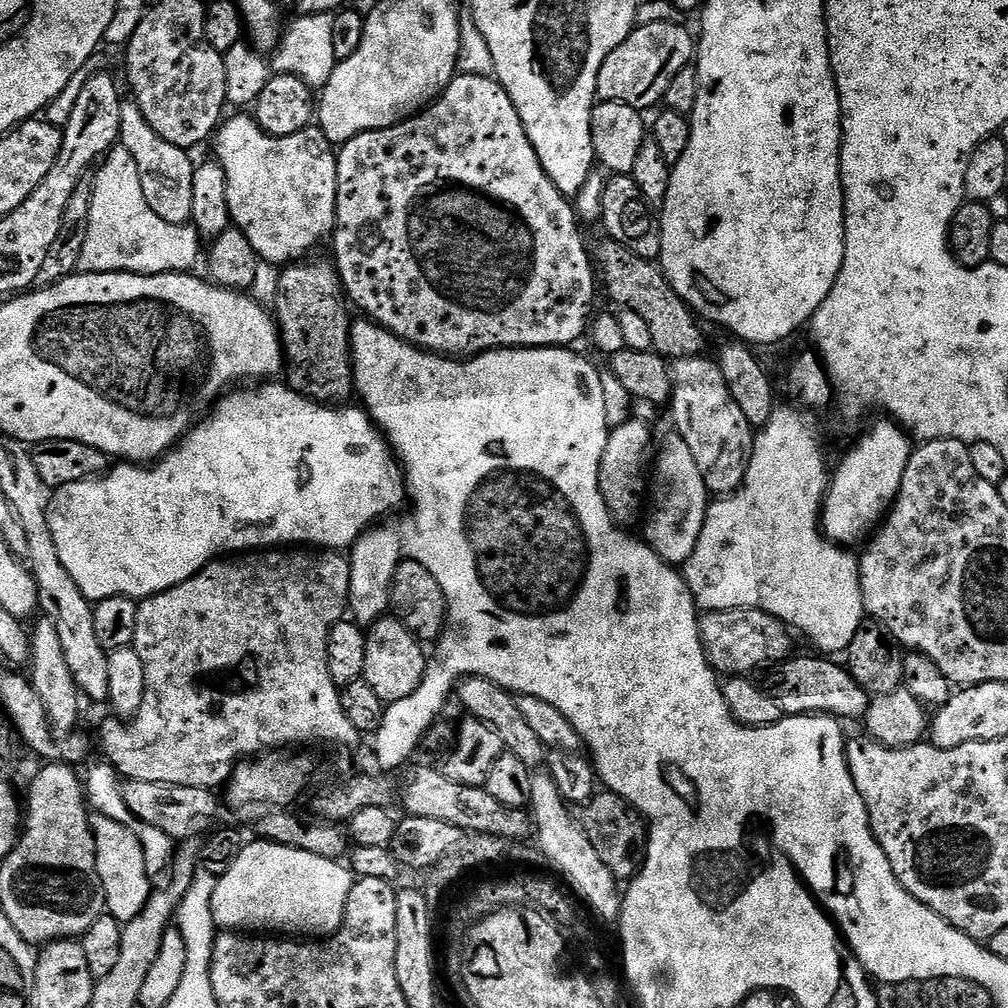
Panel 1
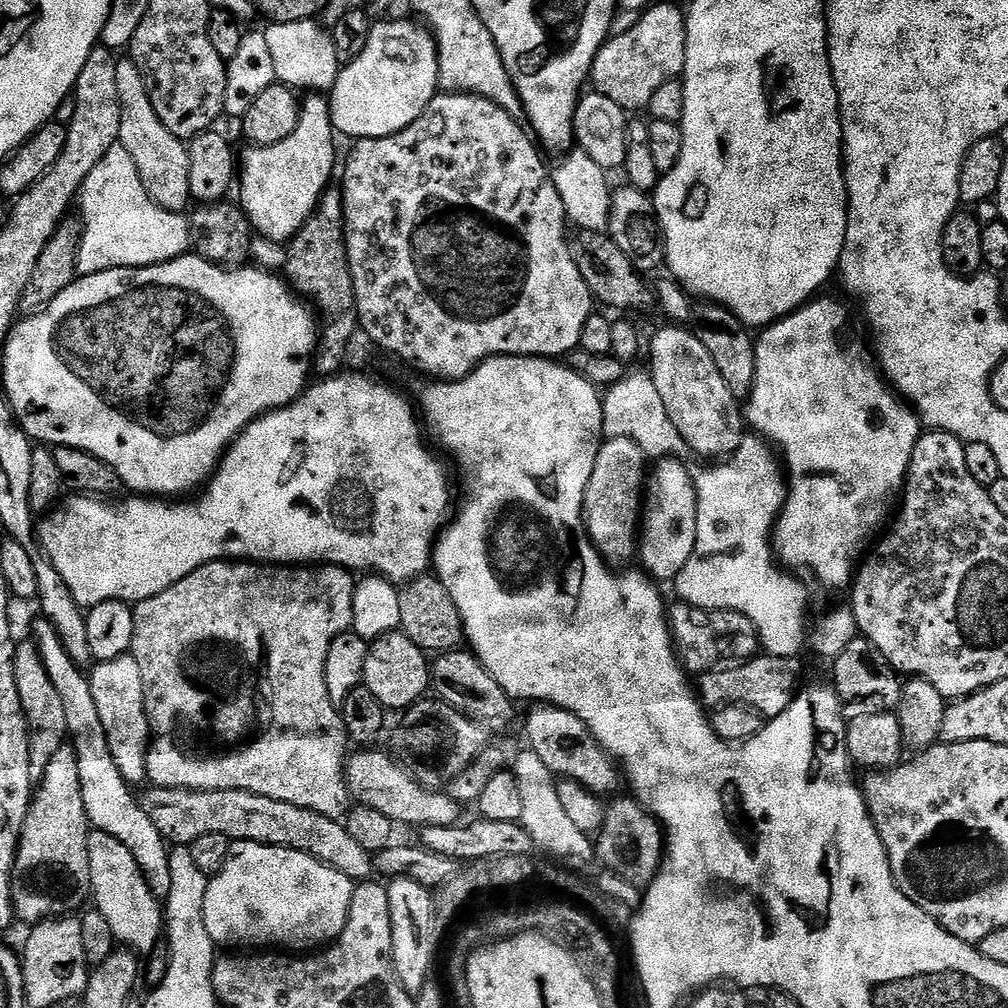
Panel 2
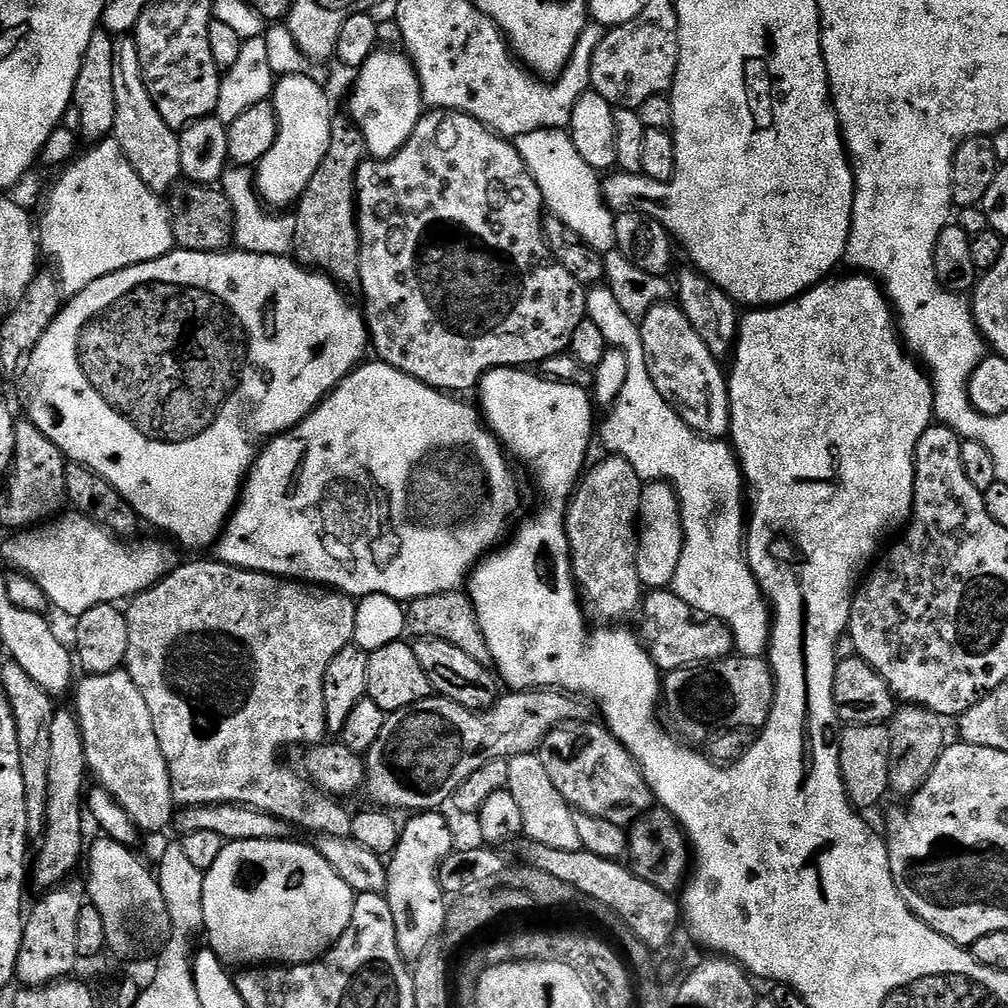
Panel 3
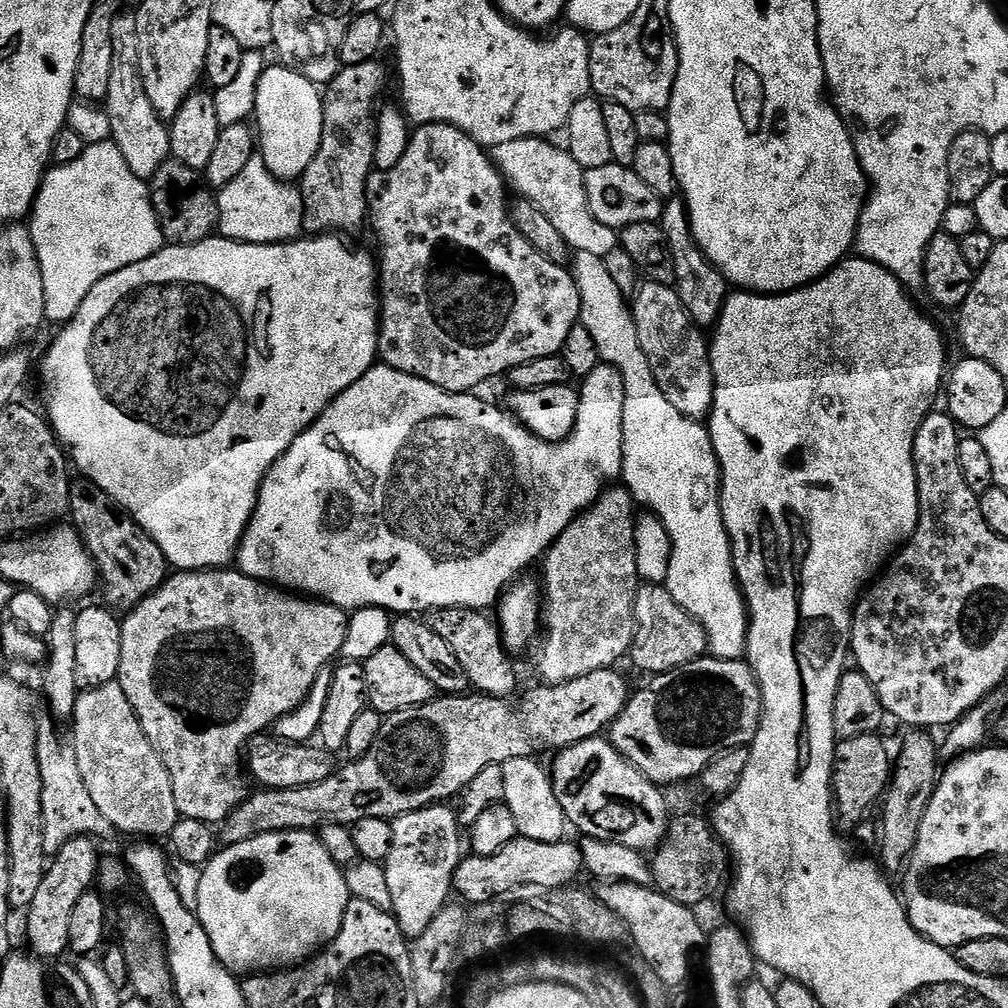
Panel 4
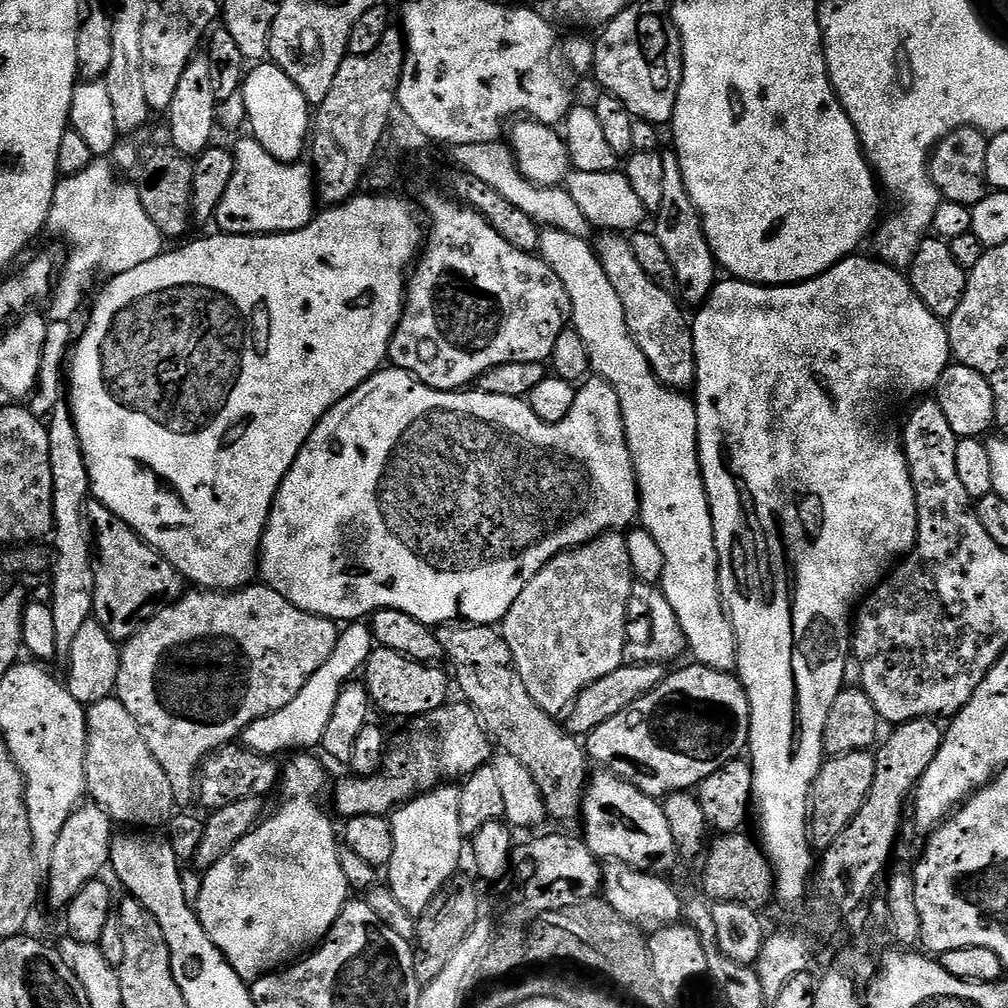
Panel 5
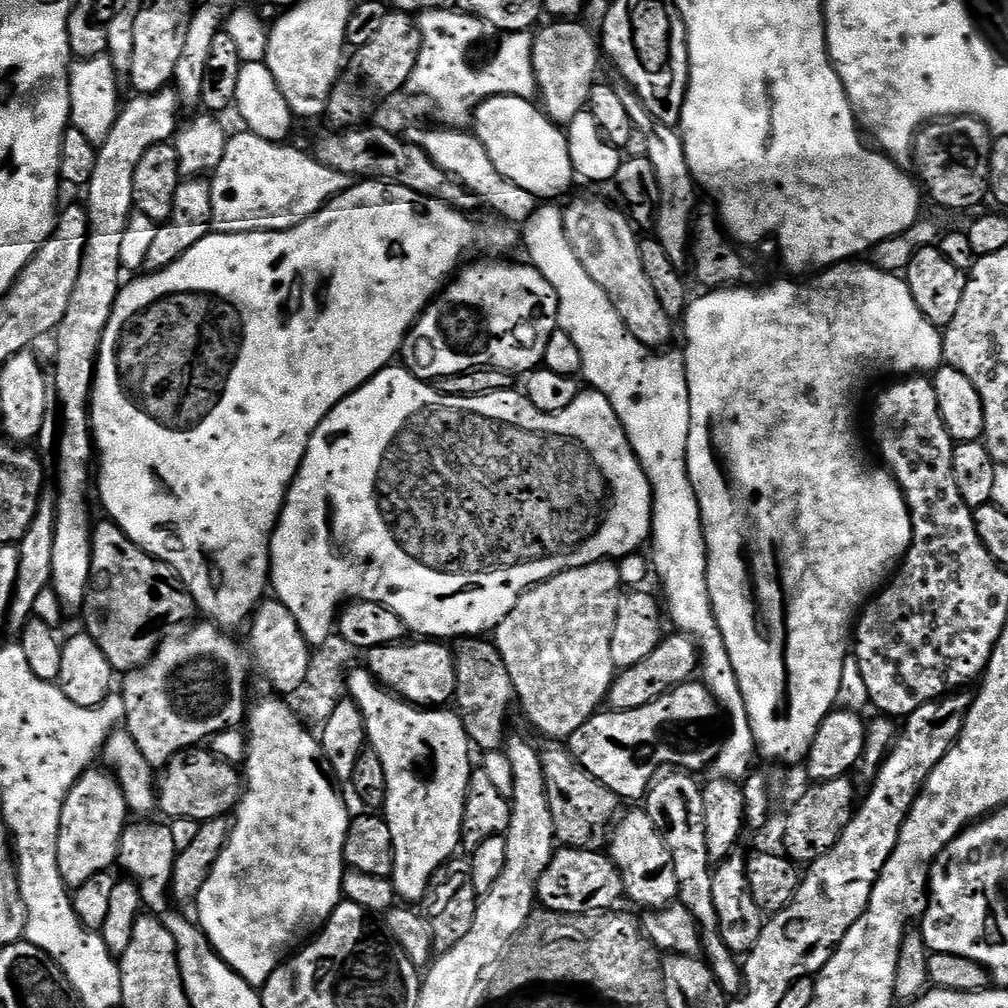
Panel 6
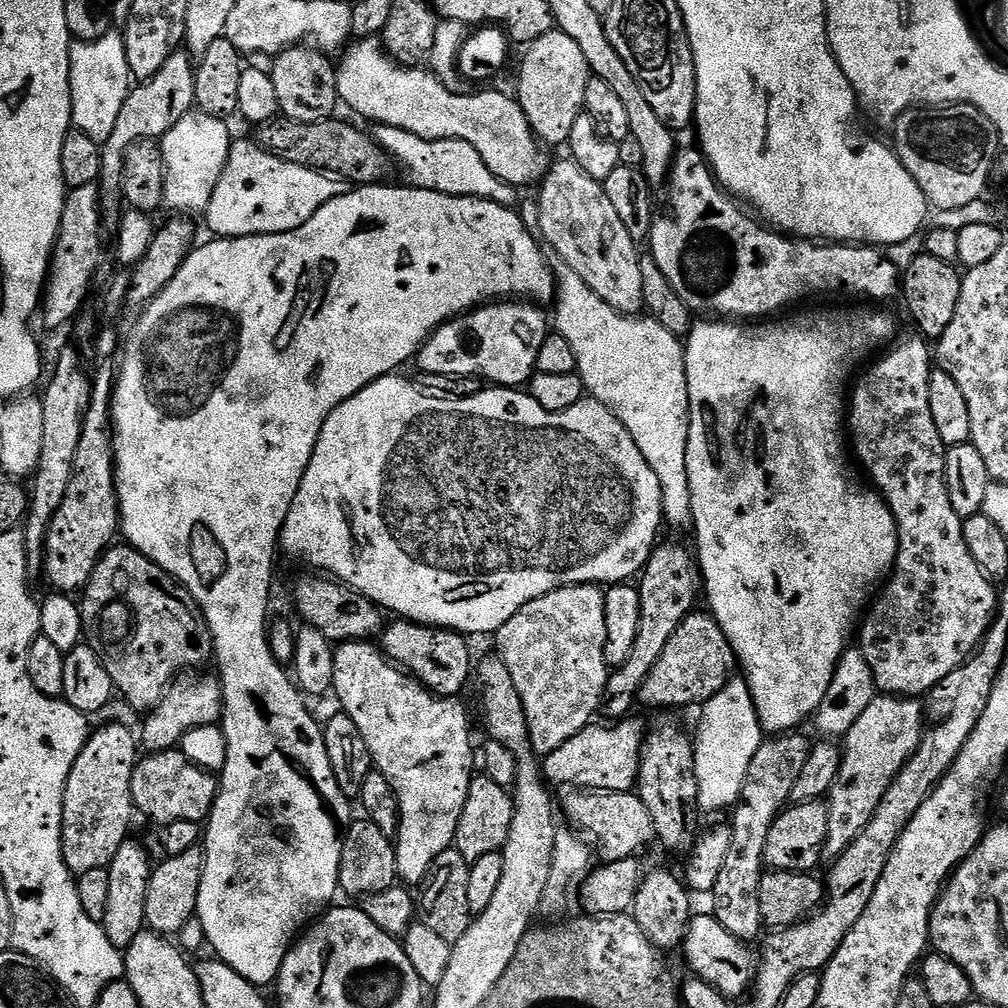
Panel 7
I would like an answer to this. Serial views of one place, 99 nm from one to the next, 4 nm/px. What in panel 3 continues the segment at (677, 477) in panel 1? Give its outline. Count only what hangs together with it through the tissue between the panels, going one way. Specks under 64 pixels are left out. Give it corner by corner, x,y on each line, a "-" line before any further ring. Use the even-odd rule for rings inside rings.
653,480
641,487
638,539
638,578
641,585
648,590
667,589
678,570
678,558
682,558
684,527
676,491
662,480

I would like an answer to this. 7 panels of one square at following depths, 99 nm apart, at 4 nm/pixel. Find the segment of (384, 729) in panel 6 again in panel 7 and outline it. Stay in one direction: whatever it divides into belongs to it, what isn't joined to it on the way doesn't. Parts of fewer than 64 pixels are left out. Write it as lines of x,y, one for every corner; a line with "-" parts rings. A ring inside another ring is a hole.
349,640
339,645
332,657
332,669
332,692
340,699
339,707
354,718
354,726
358,726
362,738
366,738
366,750
370,750
375,771
381,772
386,782
394,786
398,798
400,831
394,837
398,877
408,886
423,885
432,871
434,858
456,843
458,818
462,818
462,806
466,806
466,794
474,775
474,747
468,733
468,712
464,709
463,699
435,696
404,669
386,659
372,642

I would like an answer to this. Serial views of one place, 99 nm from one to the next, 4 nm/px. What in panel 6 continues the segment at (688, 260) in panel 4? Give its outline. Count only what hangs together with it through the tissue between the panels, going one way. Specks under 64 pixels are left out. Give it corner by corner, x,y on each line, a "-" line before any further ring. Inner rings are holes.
617,79
612,84
612,89
614,94
618,94
625,110
630,114
636,131
646,137
648,161
650,166
654,166
654,175
658,178
654,238
662,246
662,250
666,250
670,262
674,262
676,268
683,269
686,264
686,245
689,243
690,229
694,224
692,207
696,204
696,192
698,193
698,185
692,178
692,171
686,158
684,139
676,128
666,126
661,120
654,118
650,110
646,110
642,98
638,98
638,94
626,81

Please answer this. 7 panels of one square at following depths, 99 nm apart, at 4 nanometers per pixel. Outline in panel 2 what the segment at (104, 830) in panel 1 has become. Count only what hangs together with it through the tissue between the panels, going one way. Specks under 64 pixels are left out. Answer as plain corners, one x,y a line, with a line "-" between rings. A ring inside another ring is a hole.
97,830
88,833
88,853
90,854
90,878
92,879
92,895
95,911
110,922
110,930
114,930
117,945
137,954
152,952
156,943
161,943
162,933
166,928
166,916
162,911
161,901
146,886
146,878
142,870
138,870
138,862
134,862
134,854
122,846
122,842
110,834

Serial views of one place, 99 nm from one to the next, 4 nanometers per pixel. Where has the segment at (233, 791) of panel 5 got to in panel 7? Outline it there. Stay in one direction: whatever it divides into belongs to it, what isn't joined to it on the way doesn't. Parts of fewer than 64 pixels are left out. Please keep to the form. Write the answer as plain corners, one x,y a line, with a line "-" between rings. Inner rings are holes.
179,747
167,748
164,752
153,752
145,757
145,760
143,757
137,763
130,782
133,809
139,815
141,812
146,819
153,820
157,826
174,822
203,825
216,801
217,777
192,762

